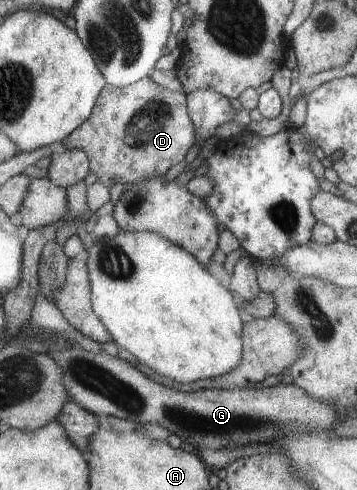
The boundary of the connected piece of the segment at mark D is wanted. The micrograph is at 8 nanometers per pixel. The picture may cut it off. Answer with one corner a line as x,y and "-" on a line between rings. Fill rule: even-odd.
147,76
121,88
106,82
88,119
66,136
61,145
64,150
83,150
89,157
90,171
103,184
112,187
119,183
132,185
153,176
165,175
167,170
185,159
185,155
196,142
195,127
188,113
187,95
163,87

